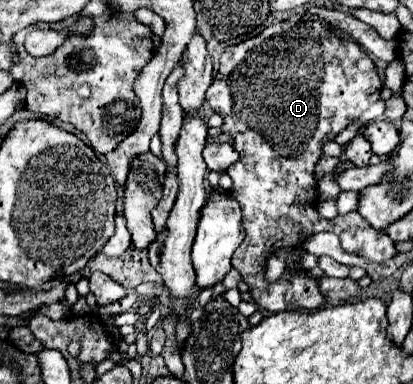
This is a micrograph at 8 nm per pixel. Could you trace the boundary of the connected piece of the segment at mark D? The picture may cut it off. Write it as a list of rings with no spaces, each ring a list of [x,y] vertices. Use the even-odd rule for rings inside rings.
[[[277,22],[265,28],[259,36],[249,38],[241,44],[227,46],[221,62],[219,72],[213,84],[207,90],[209,106],[223,116],[221,132],[233,138],[233,148],[239,152],[239,160],[227,168],[227,174],[233,180],[233,186],[227,190],[233,196],[241,210],[243,210],[243,226],[245,226],[245,240],[233,254],[233,268],[239,270],[243,282],[249,286],[253,302],[267,310],[267,312],[283,312],[283,310],[317,310],[327,300],[320,292],[318,280],[303,274],[299,258],[303,256],[305,248],[303,242],[313,236],[313,230],[329,230],[339,236],[341,248],[349,254],[363,256],[371,262],[385,262],[397,254],[393,240],[365,222],[365,218],[357,212],[349,212],[345,216],[337,216],[327,220],[319,216],[317,204],[317,178],[315,178],[315,164],[323,156],[321,148],[325,142],[335,140],[335,136],[347,128],[357,116],[361,116],[373,102],[379,100],[383,82],[371,62],[371,58],[363,52],[359,44],[353,40],[341,40],[331,34],[327,24],[321,22],[301,22],[291,26],[287,22]],[[283,250],[291,252],[285,260],[285,274],[277,282],[269,284],[265,278],[267,260],[271,256],[279,256]]]

